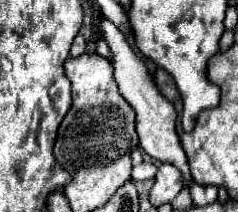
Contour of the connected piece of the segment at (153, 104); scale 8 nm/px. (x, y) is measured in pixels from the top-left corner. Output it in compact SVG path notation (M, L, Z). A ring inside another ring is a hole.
M108 19L100 21L100 31L104 35L104 41L108 43L108 47L114 53L112 59L112 67L114 67L114 79L118 83L118 89L122 93L122 97L132 105L132 109L136 111L136 131L140 137L140 147L156 161L160 163L170 163L174 165L184 179L184 189L190 189L192 185L192 175L190 175L190 167L188 167L188 157L180 145L178 133L176 133L176 109L162 97L162 93L156 89L152 75L148 73L146 65L134 55L134 51L130 49L130 45L126 43L124 35L120 33L120 29L110 23Z

